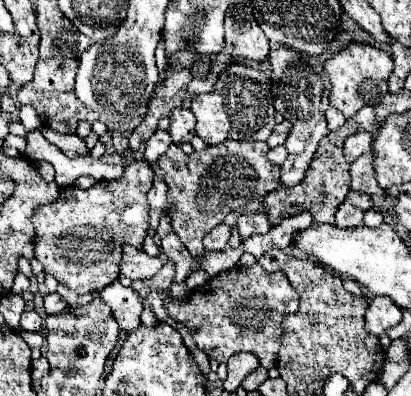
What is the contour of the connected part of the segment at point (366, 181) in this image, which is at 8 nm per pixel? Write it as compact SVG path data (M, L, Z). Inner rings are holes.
M367 152L365 156L361 156L359 160L355 160L351 164L351 192L359 192L359 194L369 194L369 196L377 196L377 194L386 195L384 189L377 186L377 180L373 176L373 156L371 152Z

